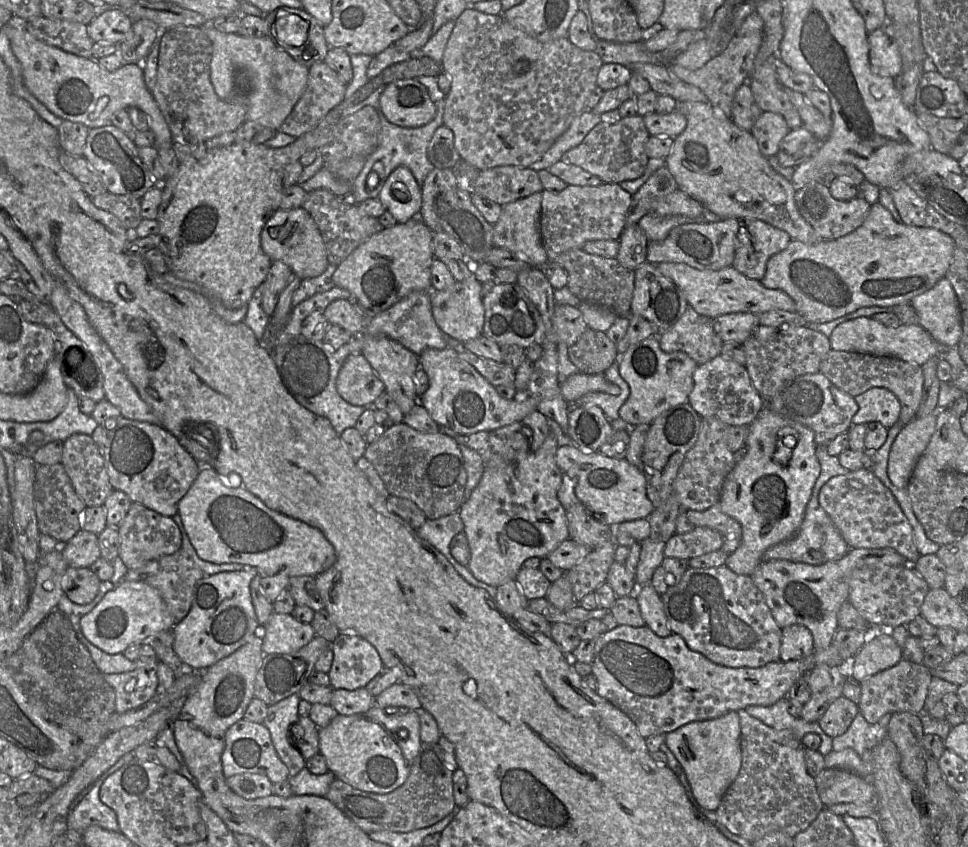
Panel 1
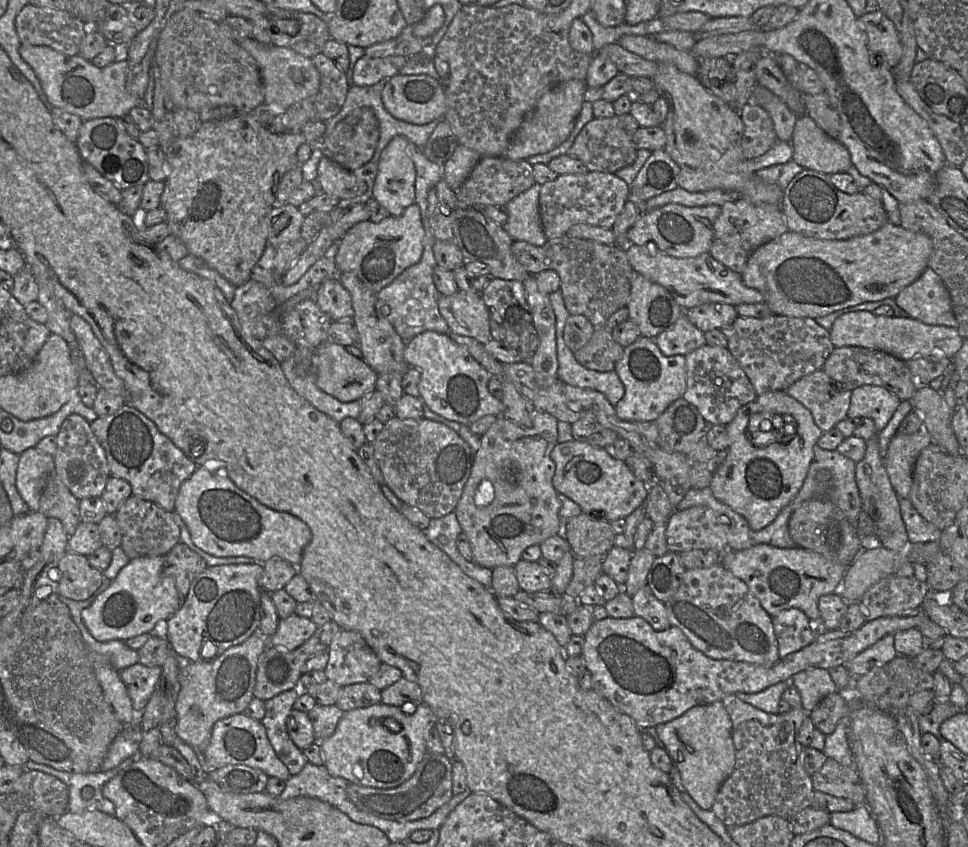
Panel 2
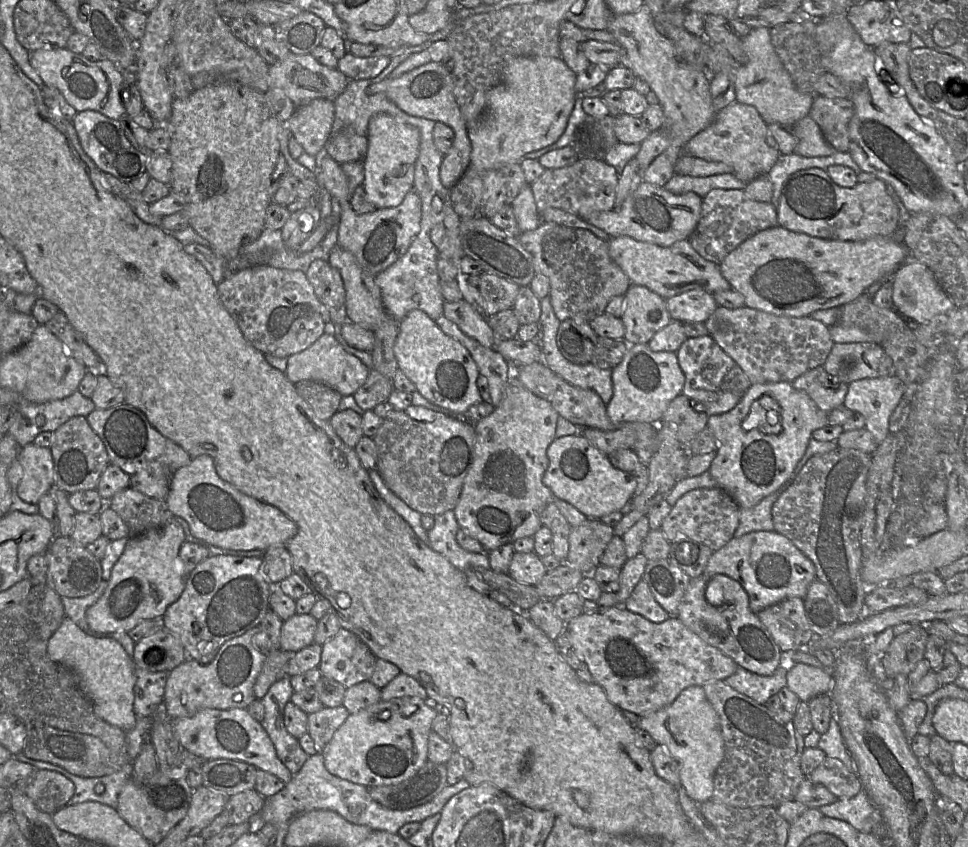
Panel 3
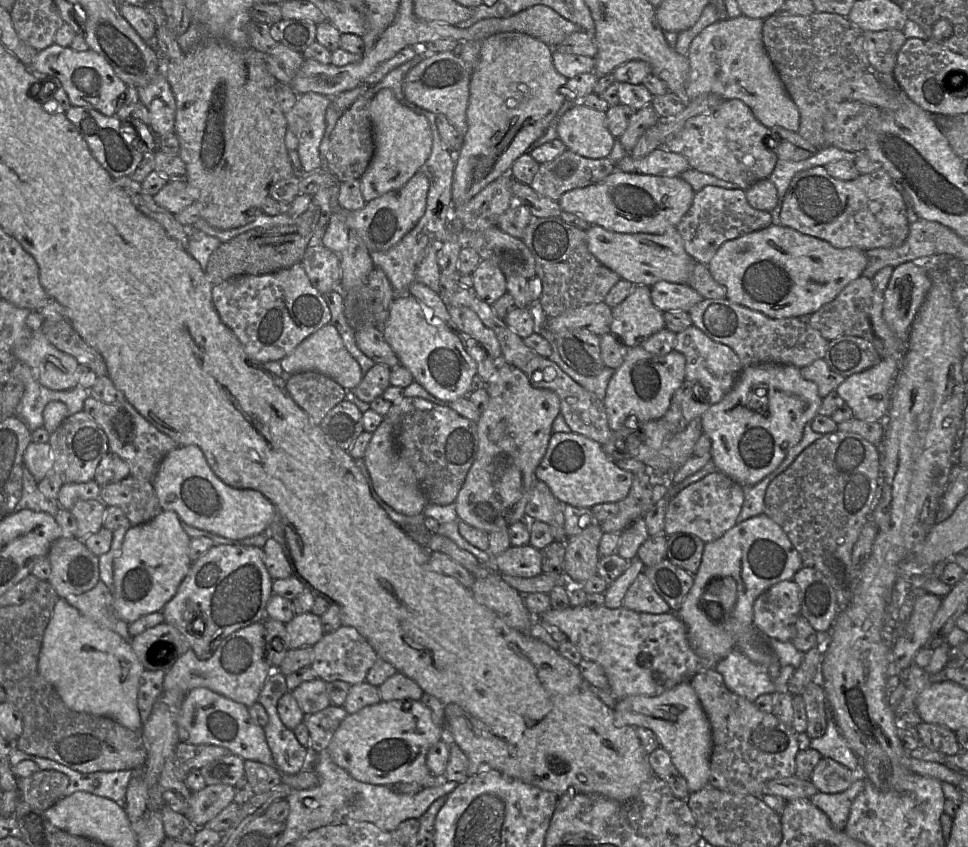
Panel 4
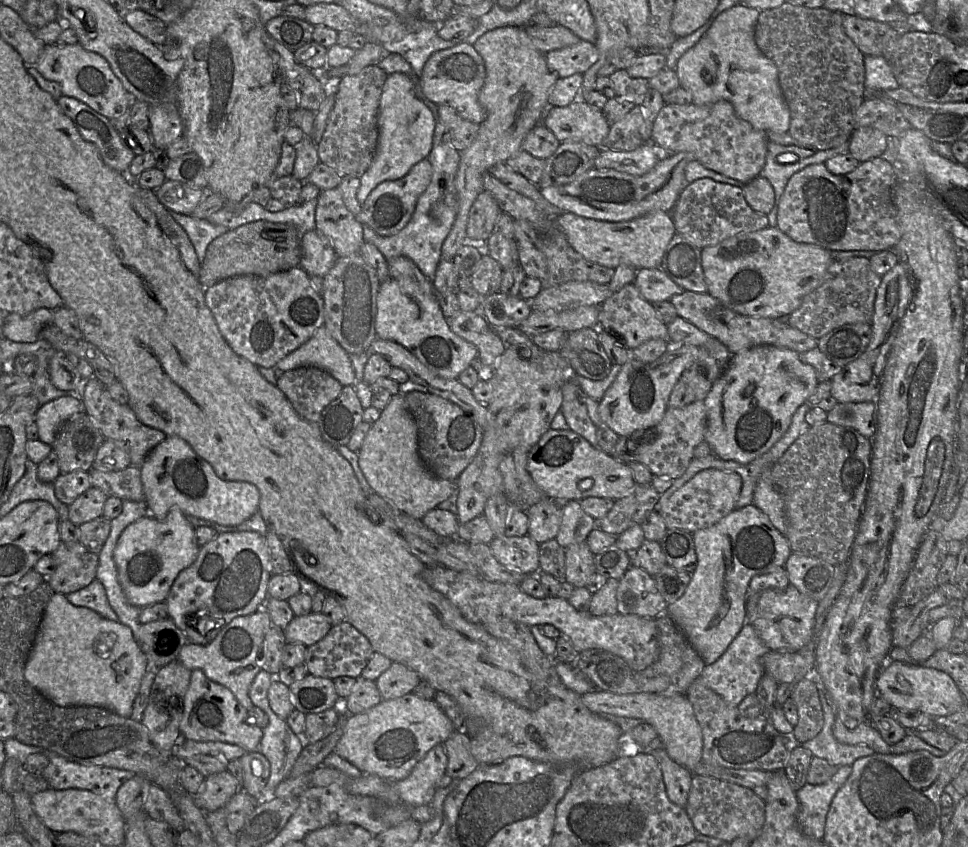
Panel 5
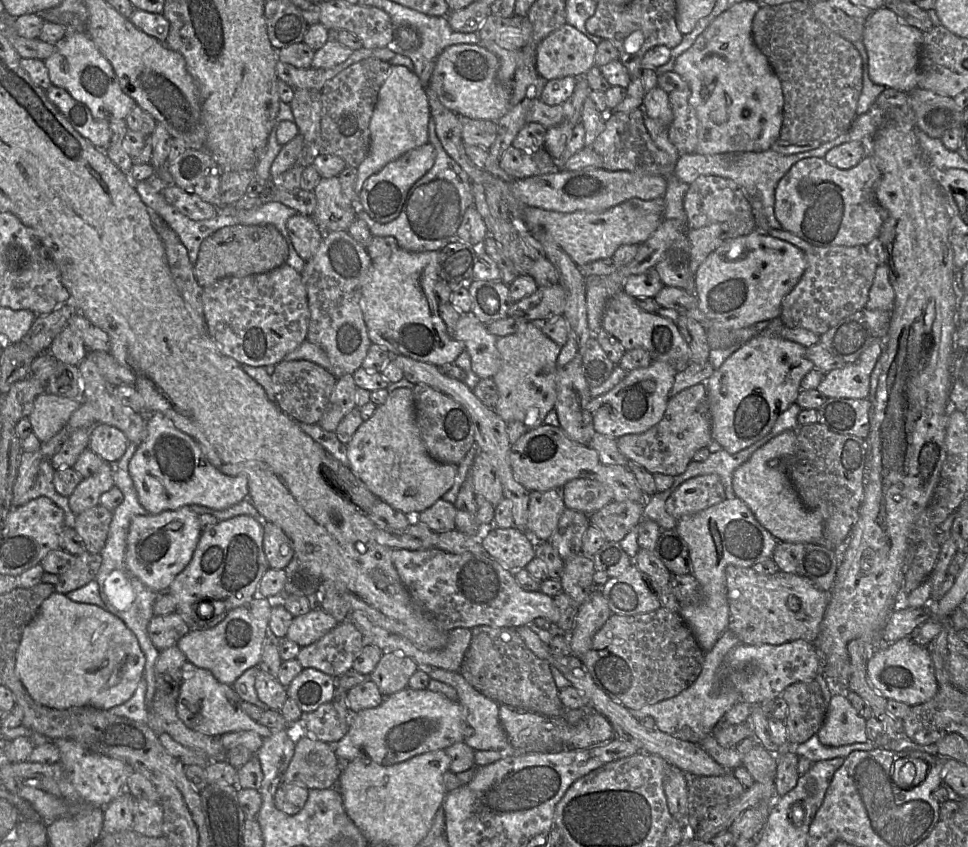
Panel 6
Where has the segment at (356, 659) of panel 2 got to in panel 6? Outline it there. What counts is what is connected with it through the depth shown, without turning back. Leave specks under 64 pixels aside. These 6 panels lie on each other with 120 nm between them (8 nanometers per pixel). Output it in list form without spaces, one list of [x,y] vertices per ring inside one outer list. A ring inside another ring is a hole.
[[[347,620],[338,623],[318,641],[301,647],[296,660],[303,668],[320,670],[333,678],[352,669],[365,642],[361,632]]]

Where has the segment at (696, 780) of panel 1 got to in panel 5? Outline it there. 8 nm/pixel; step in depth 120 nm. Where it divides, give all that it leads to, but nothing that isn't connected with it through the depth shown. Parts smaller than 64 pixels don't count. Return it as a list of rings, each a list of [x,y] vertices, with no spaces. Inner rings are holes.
[[[593,690],[581,696],[583,704],[592,712],[601,715],[637,718],[652,725],[670,758],[692,773],[702,762],[703,735],[693,706],[686,695],[663,696],[651,693],[615,694]]]

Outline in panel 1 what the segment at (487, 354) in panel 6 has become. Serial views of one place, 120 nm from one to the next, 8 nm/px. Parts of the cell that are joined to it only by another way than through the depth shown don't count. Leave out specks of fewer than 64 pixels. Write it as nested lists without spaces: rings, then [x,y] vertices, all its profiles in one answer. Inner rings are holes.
[[[474,274],[446,290],[432,290],[430,302],[433,318],[439,329],[454,339],[464,343],[483,335],[484,305],[481,294],[482,283]]]

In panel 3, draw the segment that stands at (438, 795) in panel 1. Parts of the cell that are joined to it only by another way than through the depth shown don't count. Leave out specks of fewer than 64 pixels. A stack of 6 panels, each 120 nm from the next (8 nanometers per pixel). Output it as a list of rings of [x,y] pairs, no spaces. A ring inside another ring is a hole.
[[[427,761],[412,777],[391,785],[370,787],[373,800],[392,810],[406,810],[431,801],[447,783],[447,766]]]

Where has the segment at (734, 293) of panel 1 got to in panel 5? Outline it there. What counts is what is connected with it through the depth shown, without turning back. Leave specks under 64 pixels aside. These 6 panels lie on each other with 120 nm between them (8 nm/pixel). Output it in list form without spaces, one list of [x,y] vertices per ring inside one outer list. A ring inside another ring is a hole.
[[[661,210],[652,211],[629,221],[607,222],[585,218],[571,212],[551,218],[562,229],[573,249],[585,259],[608,268],[627,265],[635,270],[660,268],[663,255],[676,233],[671,214]]]

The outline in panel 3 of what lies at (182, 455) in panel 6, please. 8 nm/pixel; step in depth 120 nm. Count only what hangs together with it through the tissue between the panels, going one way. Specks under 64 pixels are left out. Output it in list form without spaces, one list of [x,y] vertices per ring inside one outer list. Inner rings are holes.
[[[200,455],[191,459],[188,465],[178,469],[172,478],[166,504],[174,517],[183,518],[190,528],[191,534],[210,544],[230,550],[261,550],[266,551],[272,546],[286,546],[286,543],[296,535],[296,523],[280,509],[257,500],[237,490],[226,482],[216,472],[213,458]]]

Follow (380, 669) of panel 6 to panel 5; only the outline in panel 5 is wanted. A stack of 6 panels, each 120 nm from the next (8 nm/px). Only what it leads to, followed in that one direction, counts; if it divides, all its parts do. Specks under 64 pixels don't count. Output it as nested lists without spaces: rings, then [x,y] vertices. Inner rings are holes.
[[[392,662],[375,680],[382,699],[389,700],[412,693],[421,677],[408,666]]]

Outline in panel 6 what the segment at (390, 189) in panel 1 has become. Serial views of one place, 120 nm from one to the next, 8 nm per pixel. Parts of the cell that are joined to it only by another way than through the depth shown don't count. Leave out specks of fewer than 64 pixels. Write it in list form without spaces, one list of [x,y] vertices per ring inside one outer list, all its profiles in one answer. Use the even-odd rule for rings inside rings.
[[[392,66],[380,88],[370,124],[371,146],[364,161],[358,166],[355,186],[356,200],[365,181],[379,172],[385,165],[398,159],[406,152],[429,142],[428,123],[430,107],[421,82],[414,72],[405,66]]]

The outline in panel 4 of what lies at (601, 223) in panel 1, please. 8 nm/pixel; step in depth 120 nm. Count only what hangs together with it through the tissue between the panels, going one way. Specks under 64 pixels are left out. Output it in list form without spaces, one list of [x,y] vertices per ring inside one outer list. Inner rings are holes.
[[[567,149],[552,161],[541,163],[530,186],[558,202],[564,193],[601,182],[613,172],[615,165],[609,157],[590,159]]]

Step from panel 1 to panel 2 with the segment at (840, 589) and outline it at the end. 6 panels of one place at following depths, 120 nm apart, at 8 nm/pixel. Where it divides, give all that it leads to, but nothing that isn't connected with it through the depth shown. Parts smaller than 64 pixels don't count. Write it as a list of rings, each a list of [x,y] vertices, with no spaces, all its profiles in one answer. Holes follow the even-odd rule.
[[[768,544],[726,551],[725,557],[720,558],[720,564],[746,583],[770,616],[789,608],[800,609],[813,622],[817,634],[826,630],[820,618],[819,598],[826,594],[838,594],[839,584],[849,568],[805,548],[777,548]]]

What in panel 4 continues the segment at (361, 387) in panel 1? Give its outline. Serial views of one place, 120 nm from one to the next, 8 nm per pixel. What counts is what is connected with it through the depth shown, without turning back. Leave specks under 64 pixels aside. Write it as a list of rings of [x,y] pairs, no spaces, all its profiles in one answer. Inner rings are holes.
[[[327,324],[303,340],[290,354],[280,360],[283,375],[301,371],[320,372],[341,385],[346,390],[354,389],[362,380],[361,367],[346,349],[337,329]]]

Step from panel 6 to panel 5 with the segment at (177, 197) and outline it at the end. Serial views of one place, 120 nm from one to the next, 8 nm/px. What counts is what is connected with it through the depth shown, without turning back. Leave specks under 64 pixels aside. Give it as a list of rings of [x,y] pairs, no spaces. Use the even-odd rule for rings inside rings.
[[[166,180],[155,190],[158,200],[169,210],[191,215],[198,204],[206,198],[207,189],[192,188],[184,183]]]

